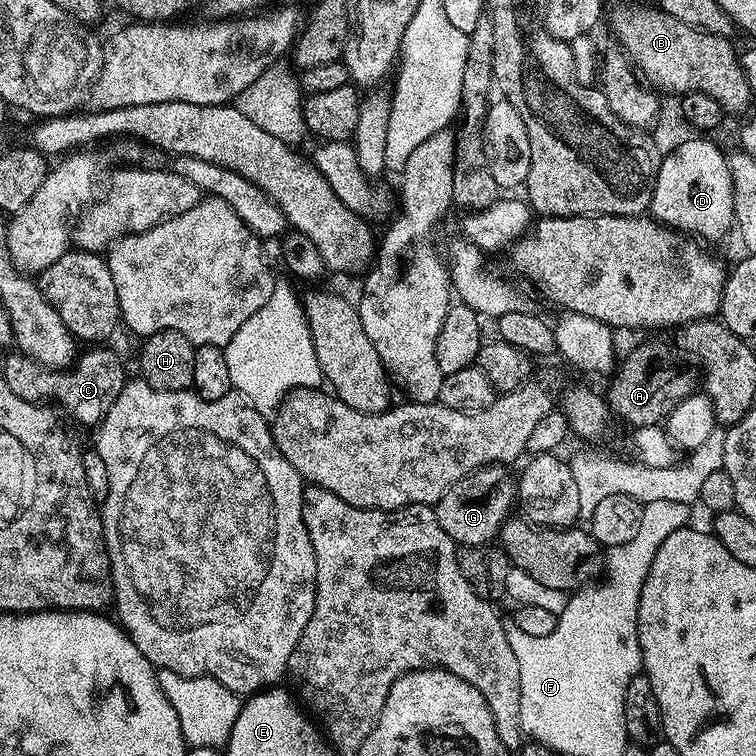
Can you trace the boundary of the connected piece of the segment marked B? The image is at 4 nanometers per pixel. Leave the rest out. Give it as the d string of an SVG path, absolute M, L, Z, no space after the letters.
M628 8L618 9L612 16L612 32L616 35L613 36L615 43L624 49L640 79L653 89L661 93L710 94L710 98L717 100L725 113L749 111L748 103L754 99L754 93L747 86L731 39L691 28L661 10L651 12L648 8L640 8L637 12Z

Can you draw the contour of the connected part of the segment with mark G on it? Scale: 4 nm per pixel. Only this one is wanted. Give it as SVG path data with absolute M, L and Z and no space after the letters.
M489 464L487 468L479 468L477 472L471 472L466 478L454 482L446 494L434 506L438 526L450 534L450 538L455 540L457 545L469 548L479 548L493 543L500 535L500 527L513 515L514 505L518 500L518 488L514 483L514 476L508 473L507 467L498 464Z

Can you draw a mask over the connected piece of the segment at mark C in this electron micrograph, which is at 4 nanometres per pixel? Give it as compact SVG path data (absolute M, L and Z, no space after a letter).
M92 346L89 352L81 351L72 367L59 370L42 366L23 352L12 350L4 360L2 375L6 378L6 386L10 386L10 391L18 394L18 398L31 404L47 402L59 406L78 423L98 426L106 418L110 406L114 406L118 394L122 394L126 383L124 364L119 354L104 347L108 346Z

